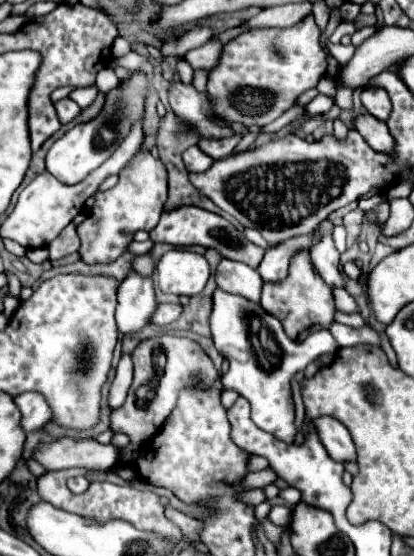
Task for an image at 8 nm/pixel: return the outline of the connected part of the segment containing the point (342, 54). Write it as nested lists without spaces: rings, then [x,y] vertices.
[[[329,39],[325,41],[325,44],[340,66],[346,65],[356,50],[356,47],[352,44],[347,46],[341,44],[333,44]]]

